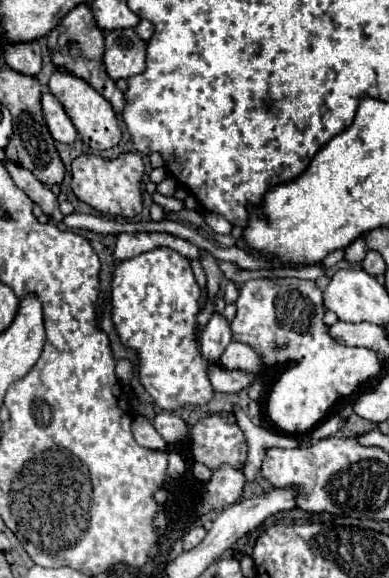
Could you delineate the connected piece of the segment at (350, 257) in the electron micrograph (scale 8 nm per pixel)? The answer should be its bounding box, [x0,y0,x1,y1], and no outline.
[346,238,366,264]

